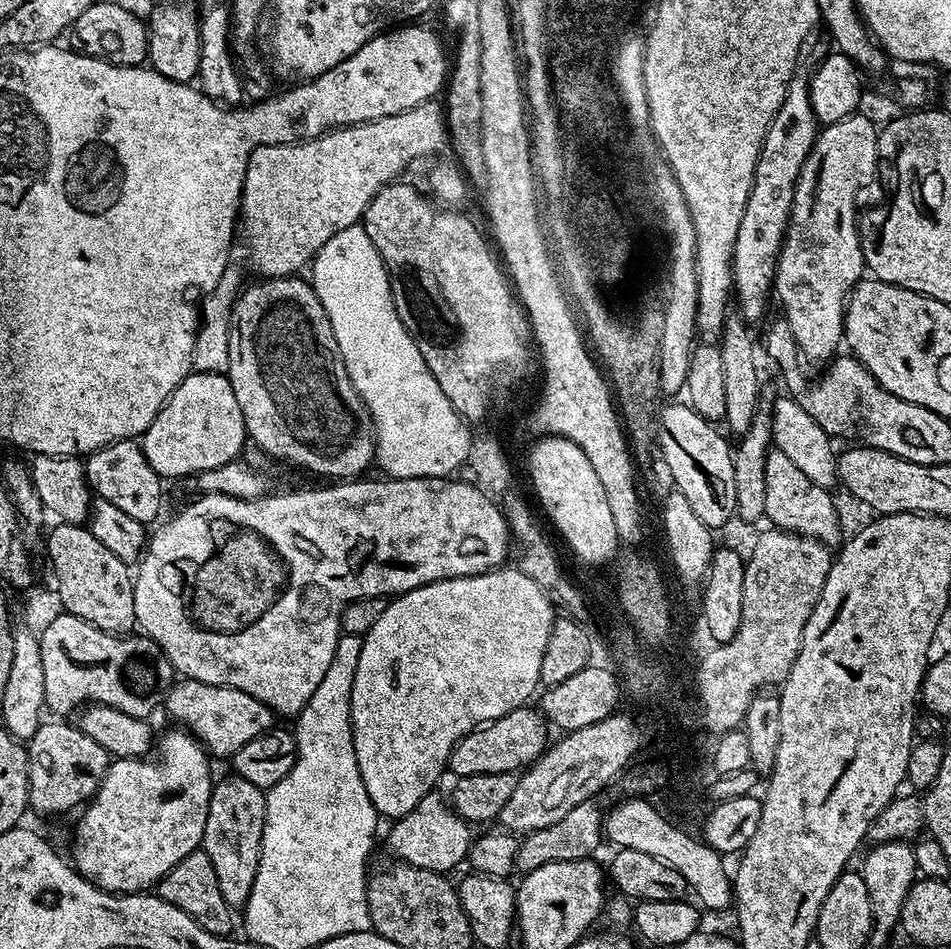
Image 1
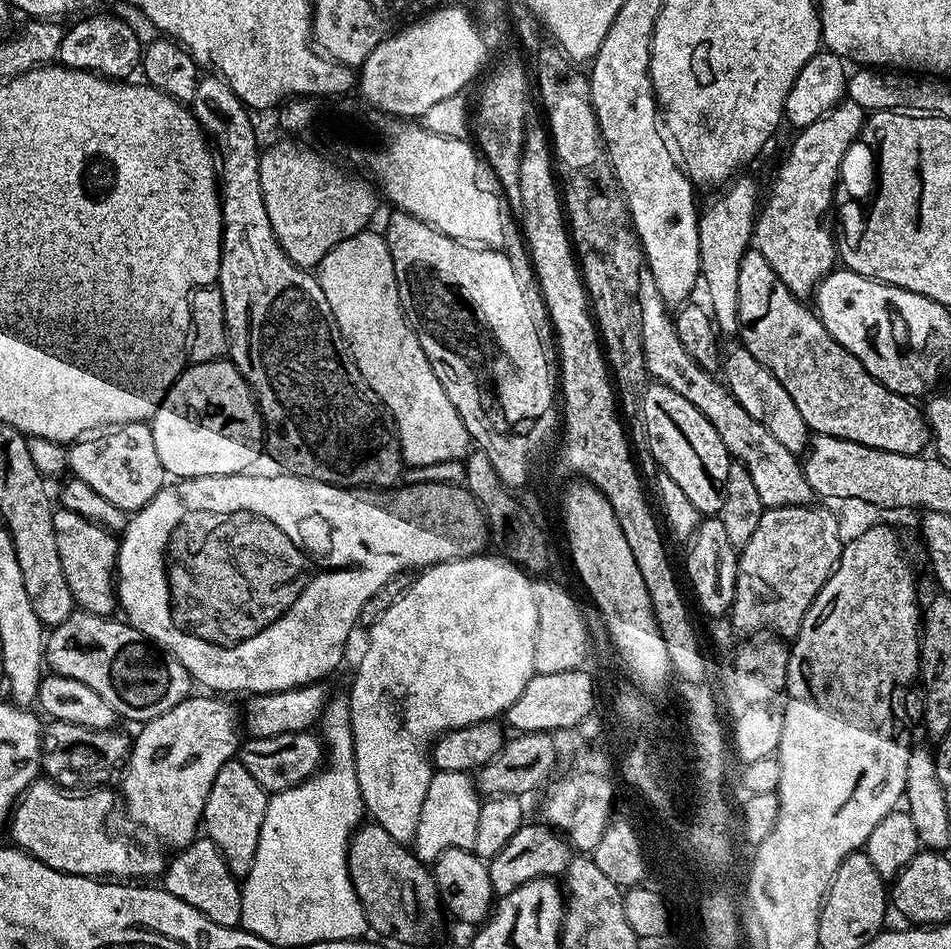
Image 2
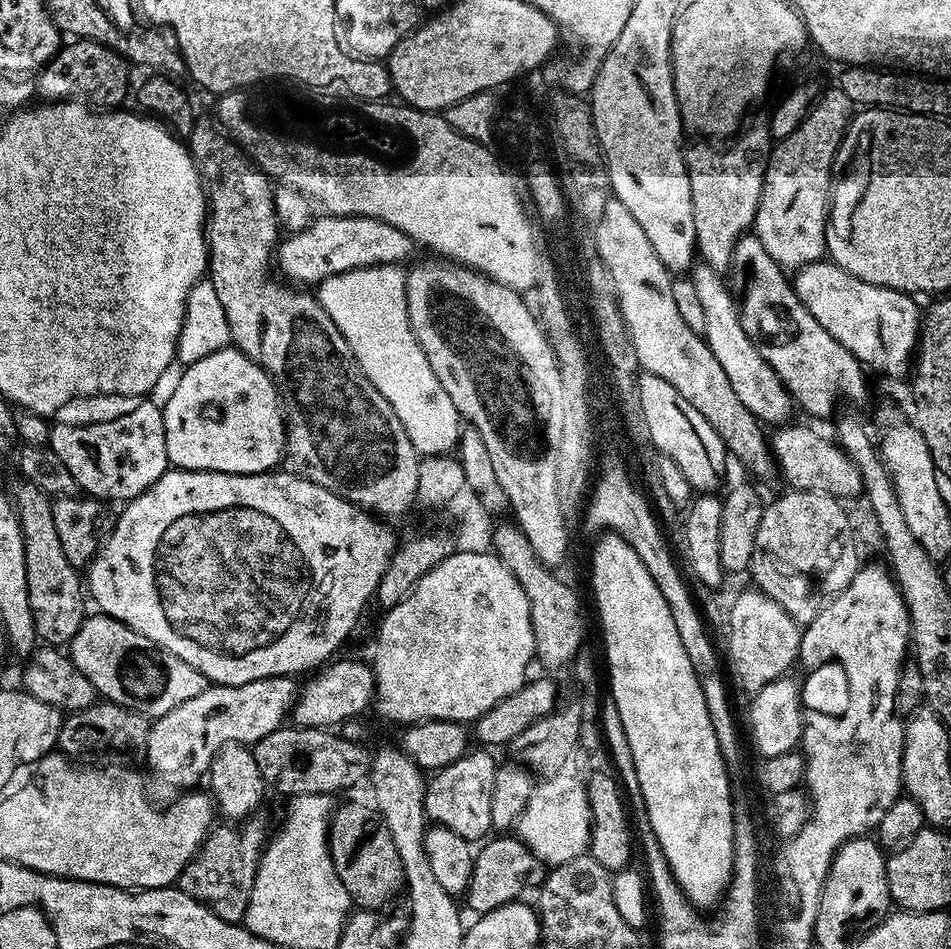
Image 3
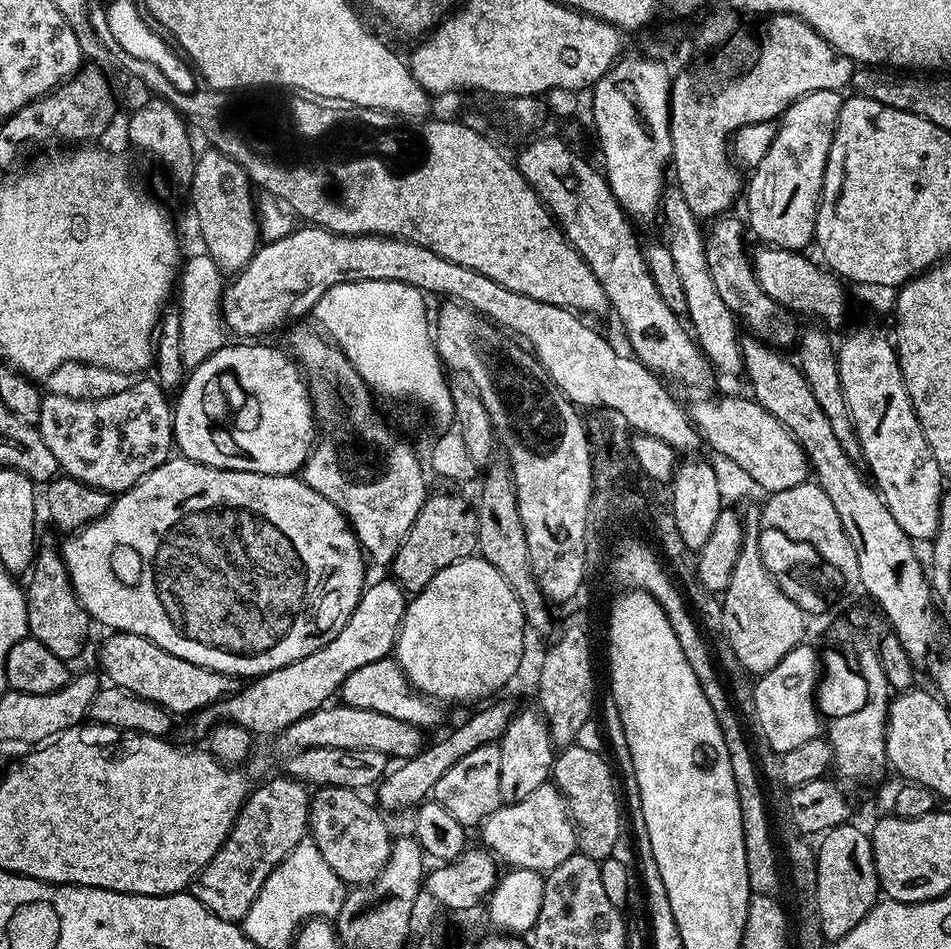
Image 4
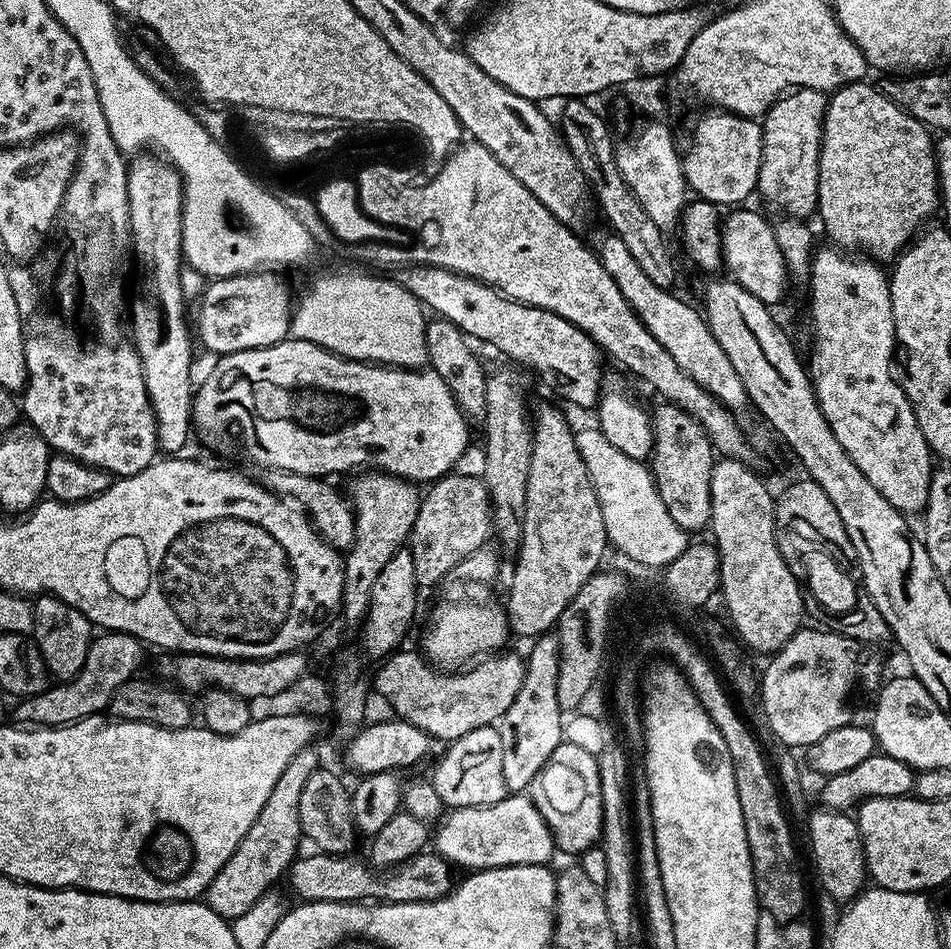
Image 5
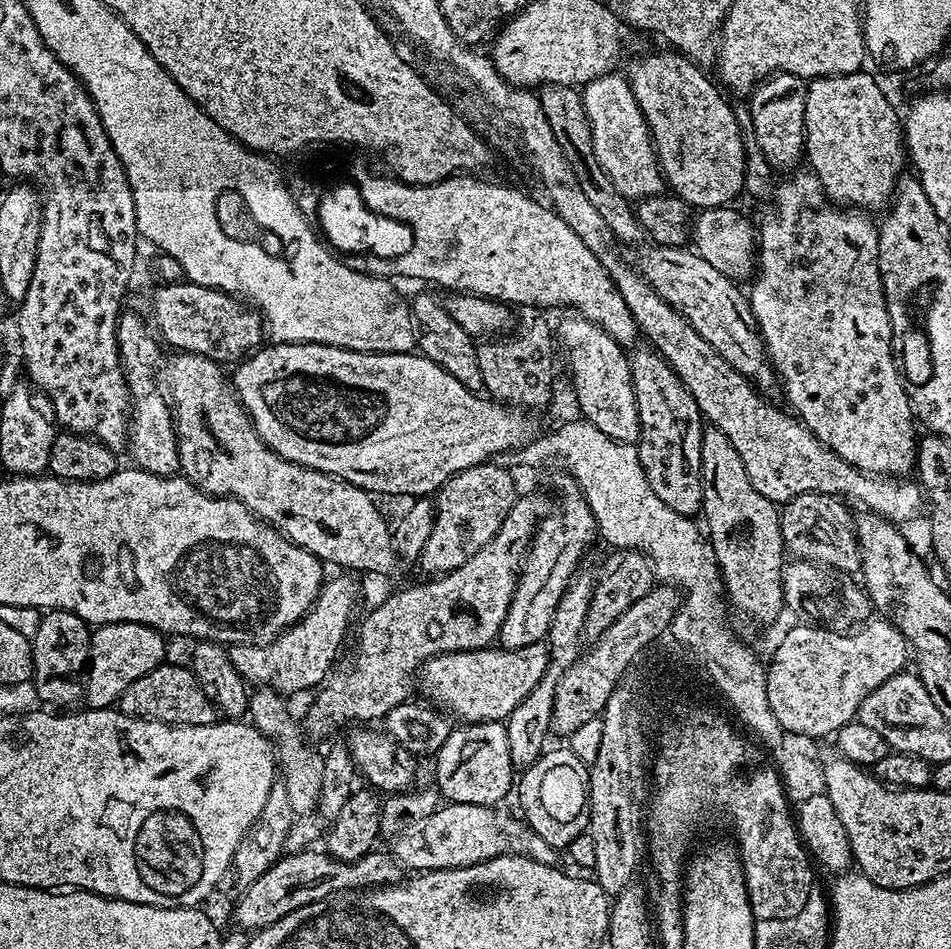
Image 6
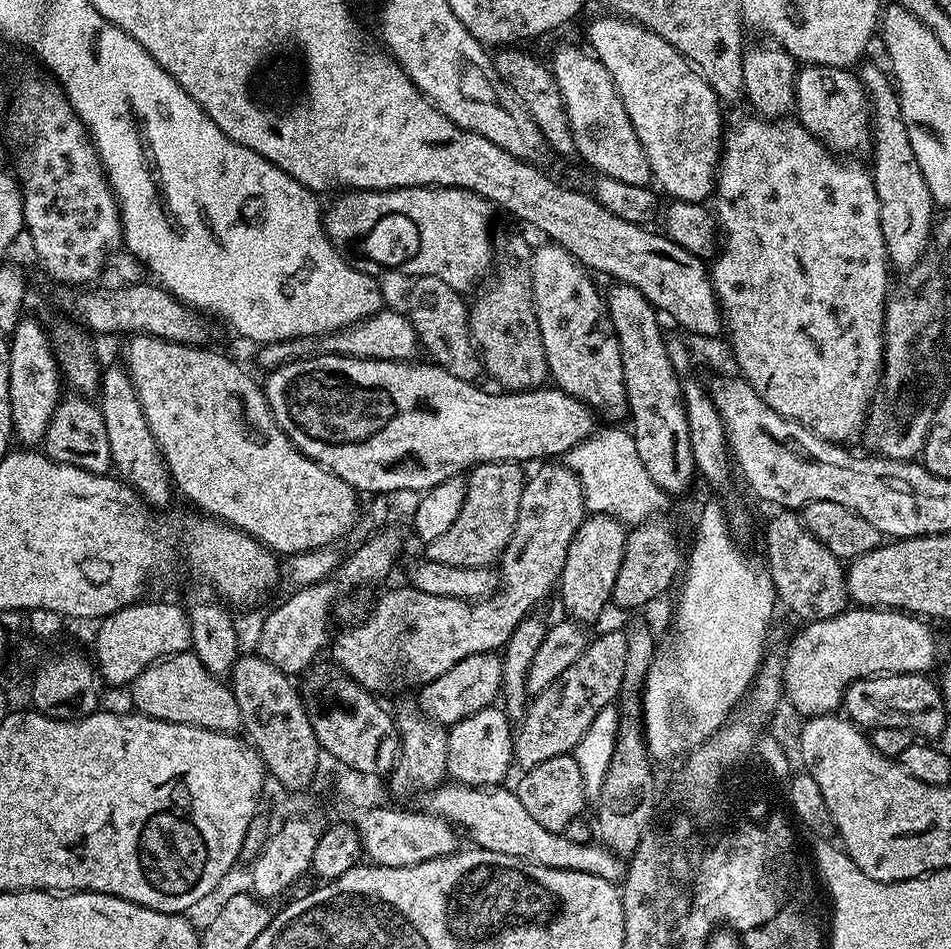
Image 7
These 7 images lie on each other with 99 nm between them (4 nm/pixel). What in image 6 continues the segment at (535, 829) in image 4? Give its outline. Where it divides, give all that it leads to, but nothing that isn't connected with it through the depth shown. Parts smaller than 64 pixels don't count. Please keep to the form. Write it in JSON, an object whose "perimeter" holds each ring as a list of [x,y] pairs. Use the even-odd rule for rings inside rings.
{"perimeter":[[[445,803],[437,808],[434,814],[430,814],[430,818],[426,818],[424,824],[420,824],[417,828],[410,828],[407,832],[401,832],[395,837],[391,841],[390,851],[405,869],[416,874],[438,868],[469,868],[492,860],[496,856],[505,855],[510,848],[510,840],[504,837],[504,832],[500,829],[500,820],[492,812],[495,811],[487,804]]]}

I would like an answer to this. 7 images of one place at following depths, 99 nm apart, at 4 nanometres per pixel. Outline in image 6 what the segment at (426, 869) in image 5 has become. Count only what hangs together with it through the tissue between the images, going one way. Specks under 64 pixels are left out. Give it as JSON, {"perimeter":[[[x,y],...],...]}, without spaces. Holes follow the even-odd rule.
{"perimeter":[[[316,850],[288,852],[281,856],[274,866],[270,866],[270,870],[266,870],[266,874],[262,874],[262,878],[258,878],[258,882],[254,882],[254,886],[243,889],[234,900],[235,923],[240,923],[241,925],[237,925],[244,930],[249,930],[248,928],[259,930],[278,922],[283,916],[302,906],[310,906],[310,902],[322,902],[322,898],[330,898],[334,894],[347,892],[353,888],[385,888],[387,884],[401,883],[406,876],[404,865],[388,850],[384,850],[384,852],[371,850],[357,860],[350,861],[339,860],[338,857],[331,856],[324,850],[314,851]]]}

